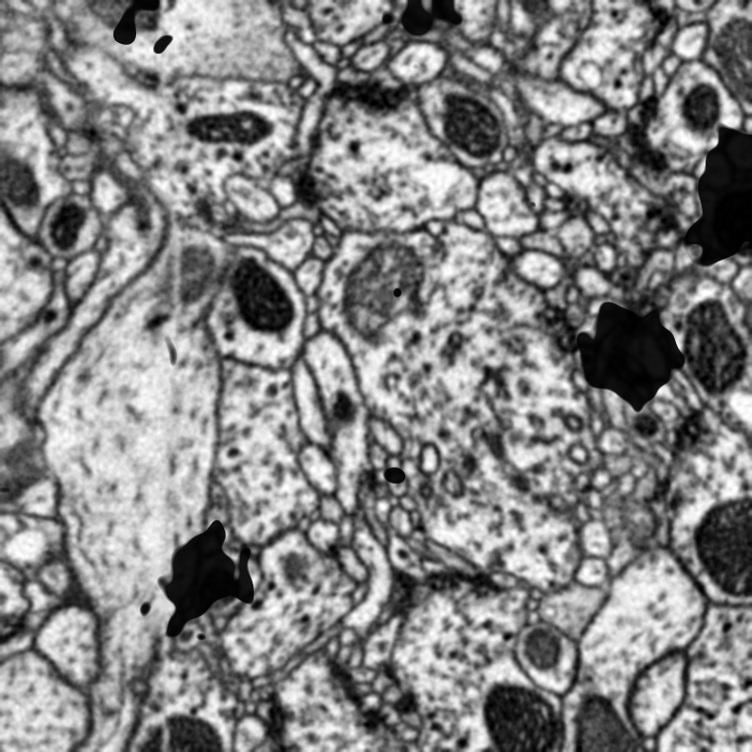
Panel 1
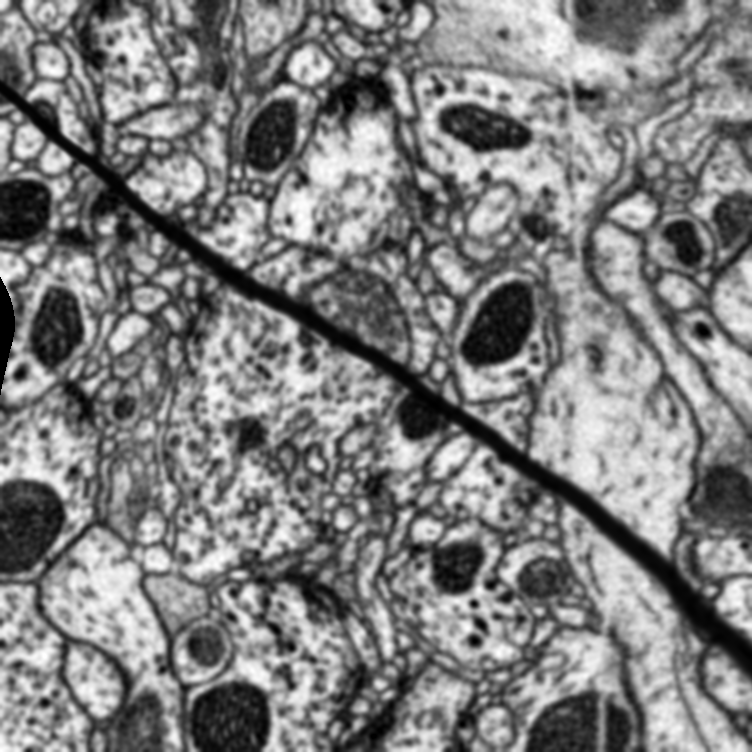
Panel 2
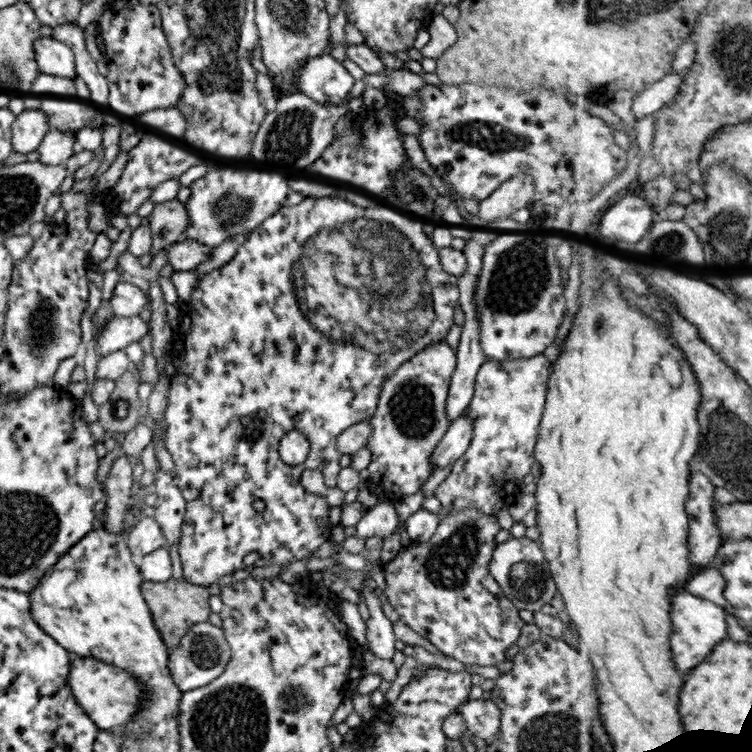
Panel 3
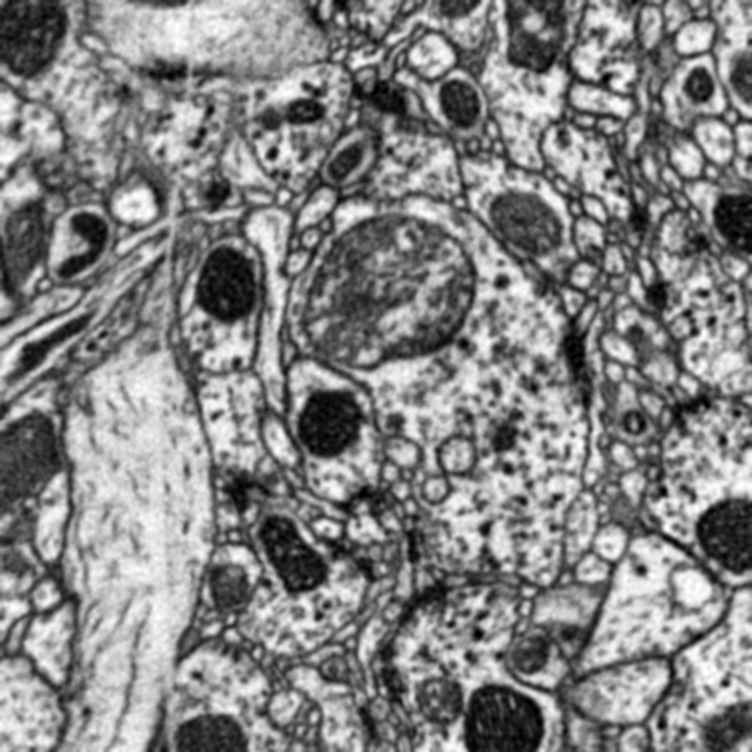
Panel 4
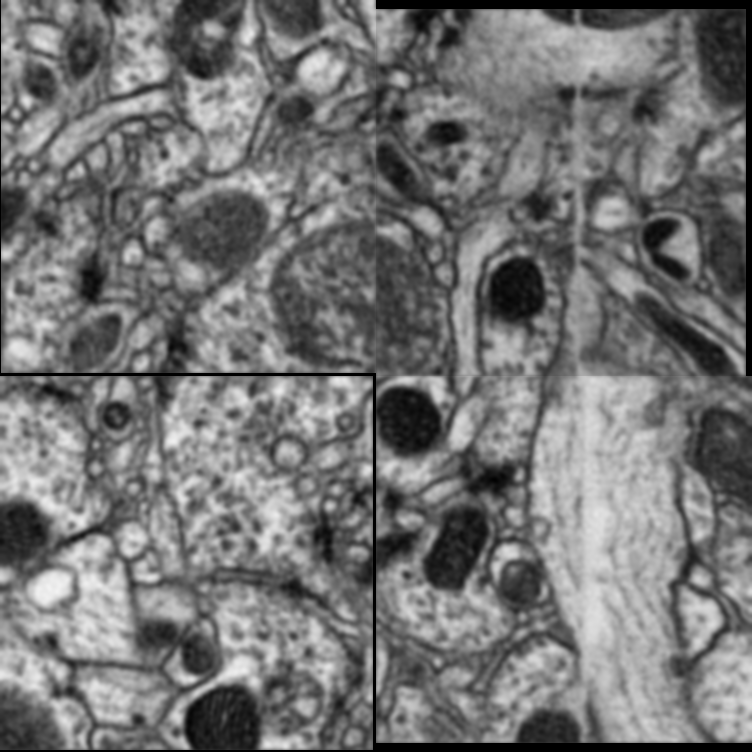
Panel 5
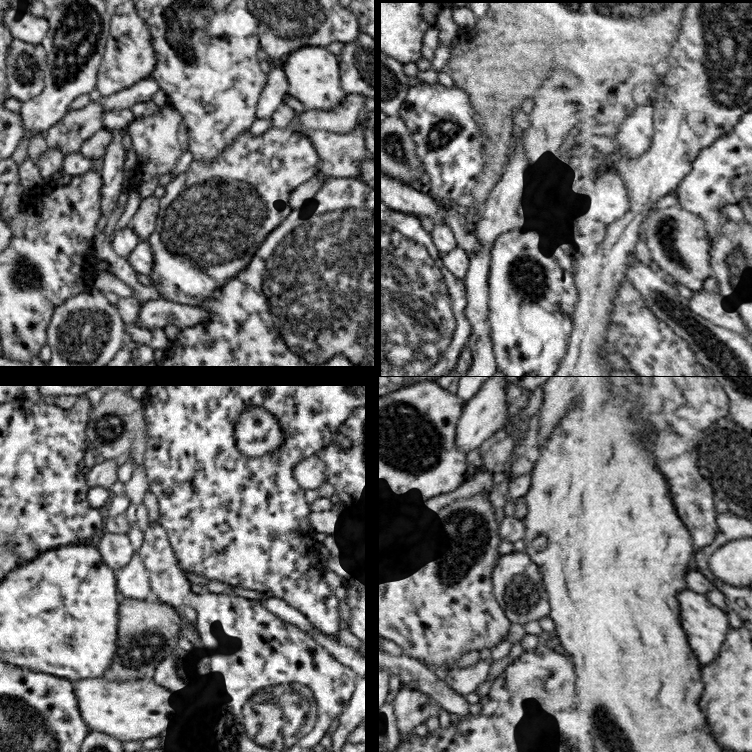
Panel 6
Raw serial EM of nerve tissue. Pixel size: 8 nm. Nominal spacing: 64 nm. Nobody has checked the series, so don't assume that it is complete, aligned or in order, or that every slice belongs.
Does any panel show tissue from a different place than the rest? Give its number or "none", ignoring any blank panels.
none

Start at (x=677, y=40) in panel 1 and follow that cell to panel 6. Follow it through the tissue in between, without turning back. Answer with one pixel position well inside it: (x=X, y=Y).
(x=26, y=28)

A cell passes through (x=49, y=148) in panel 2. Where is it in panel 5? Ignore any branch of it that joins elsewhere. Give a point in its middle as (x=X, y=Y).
(x=70, y=143)

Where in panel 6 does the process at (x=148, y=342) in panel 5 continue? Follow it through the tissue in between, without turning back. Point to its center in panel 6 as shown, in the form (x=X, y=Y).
(x=155, y=314)

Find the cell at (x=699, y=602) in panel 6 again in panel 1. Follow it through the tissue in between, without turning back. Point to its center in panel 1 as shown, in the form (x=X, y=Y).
(x=68, y=640)

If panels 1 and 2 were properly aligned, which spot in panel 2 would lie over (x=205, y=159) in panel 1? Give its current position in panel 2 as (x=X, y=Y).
(x=531, y=171)

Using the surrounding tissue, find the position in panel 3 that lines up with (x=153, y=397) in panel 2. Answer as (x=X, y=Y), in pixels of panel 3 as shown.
(x=146, y=400)

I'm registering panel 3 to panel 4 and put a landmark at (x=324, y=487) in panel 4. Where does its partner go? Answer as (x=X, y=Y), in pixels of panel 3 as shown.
(x=419, y=479)

